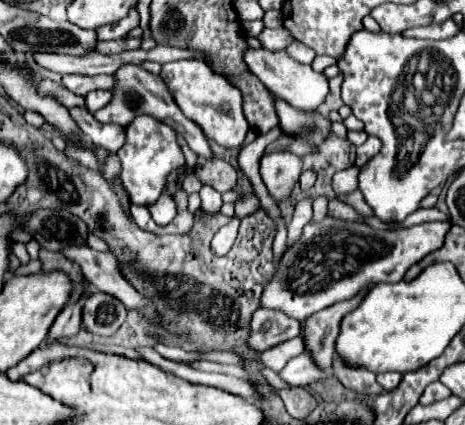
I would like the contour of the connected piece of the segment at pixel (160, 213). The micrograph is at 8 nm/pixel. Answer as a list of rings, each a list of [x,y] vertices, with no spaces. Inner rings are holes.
[[[161,196],[155,204],[149,206],[149,212],[157,220],[157,224],[169,224],[173,216],[177,216],[177,206],[171,196]]]

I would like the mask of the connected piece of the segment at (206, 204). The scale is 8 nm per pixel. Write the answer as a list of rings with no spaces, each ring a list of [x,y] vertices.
[[[203,186],[199,196],[201,196],[201,208],[203,208],[205,214],[209,214],[209,216],[219,214],[219,210],[223,206],[223,200],[221,200],[219,192],[215,192],[211,186]]]

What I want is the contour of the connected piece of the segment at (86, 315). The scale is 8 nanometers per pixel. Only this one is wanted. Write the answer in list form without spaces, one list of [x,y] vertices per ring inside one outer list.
[[[91,292],[83,306],[83,324],[89,332],[111,336],[125,322],[127,308],[115,296],[105,292]]]

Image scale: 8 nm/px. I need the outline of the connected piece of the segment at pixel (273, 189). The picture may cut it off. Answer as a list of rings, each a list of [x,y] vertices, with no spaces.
[[[273,152],[261,158],[261,178],[275,202],[291,198],[303,170],[301,156],[293,152]]]

